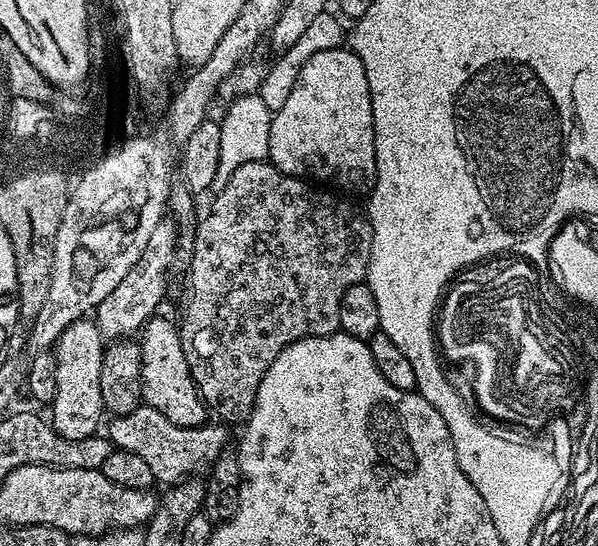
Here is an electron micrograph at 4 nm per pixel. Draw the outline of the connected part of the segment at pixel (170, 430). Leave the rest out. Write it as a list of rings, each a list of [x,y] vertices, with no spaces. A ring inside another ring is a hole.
[[[141,404],[134,408],[128,415],[115,416],[111,421],[108,430],[106,426],[106,437],[112,442],[113,447],[126,452],[134,452],[140,459],[146,460],[153,479],[157,483],[175,484],[199,475],[199,470],[207,471],[221,457],[219,454],[223,452],[224,445],[228,442],[229,427],[227,425],[179,426],[170,424],[170,420],[166,420],[166,416],[162,416],[162,412],[158,412],[153,406],[147,404]]]

